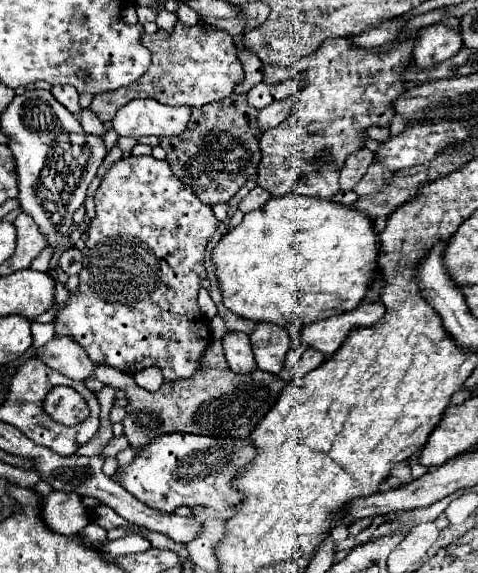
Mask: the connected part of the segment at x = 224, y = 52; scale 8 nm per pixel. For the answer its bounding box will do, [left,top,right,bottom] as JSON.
[89,20,245,122]

